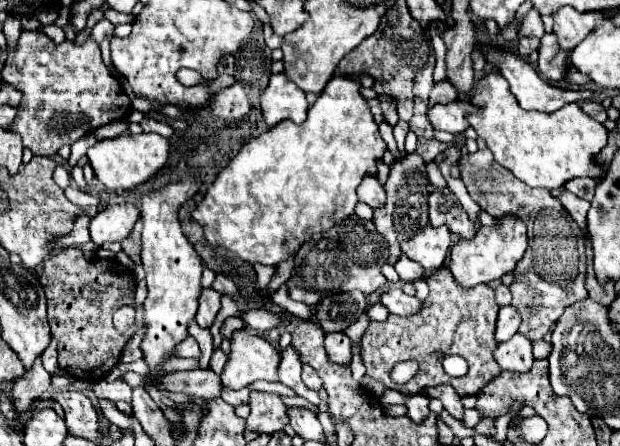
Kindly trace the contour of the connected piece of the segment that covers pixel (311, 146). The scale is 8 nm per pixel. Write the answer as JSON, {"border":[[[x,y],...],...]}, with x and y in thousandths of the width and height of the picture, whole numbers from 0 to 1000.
{"border":[[[535,170],[510,233],[500,238],[490,278],[477,283],[474,274],[458,269],[390,327],[310,475],[310,489],[329,511],[329,529],[339,547],[361,552],[403,592],[445,596],[474,574],[510,520],[532,516],[542,493],[571,475],[577,457],[574,422],[590,395],[606,395],[606,363],[616,359],[623,341],[623,323],[610,300],[610,278],[603,274],[581,197],[584,193],[568,170]]]}

